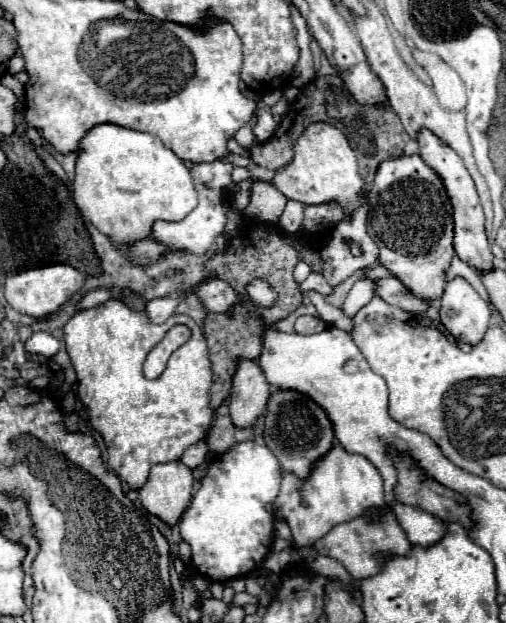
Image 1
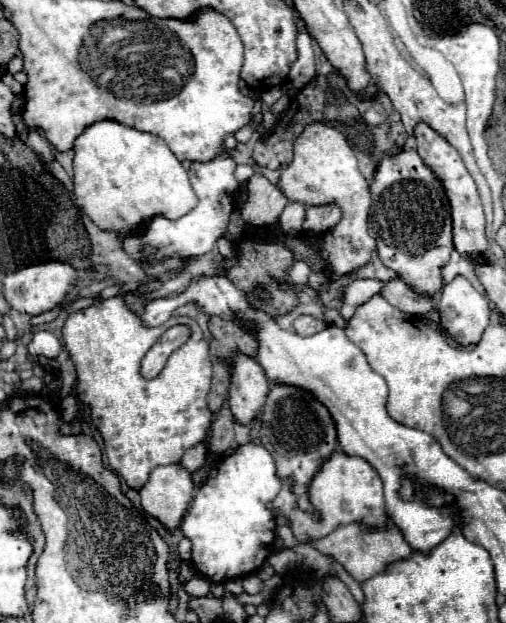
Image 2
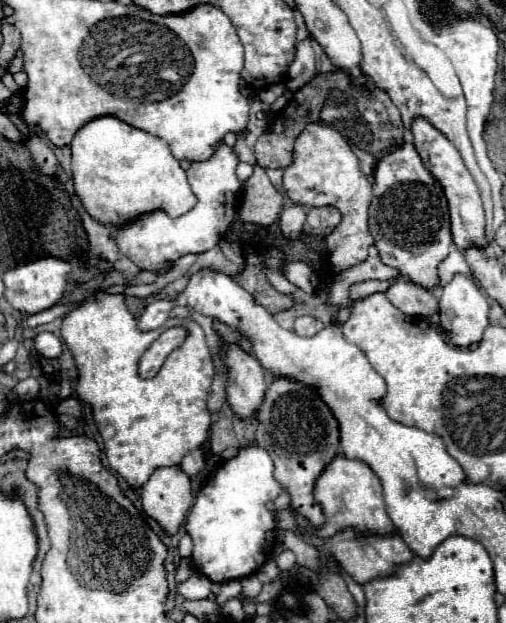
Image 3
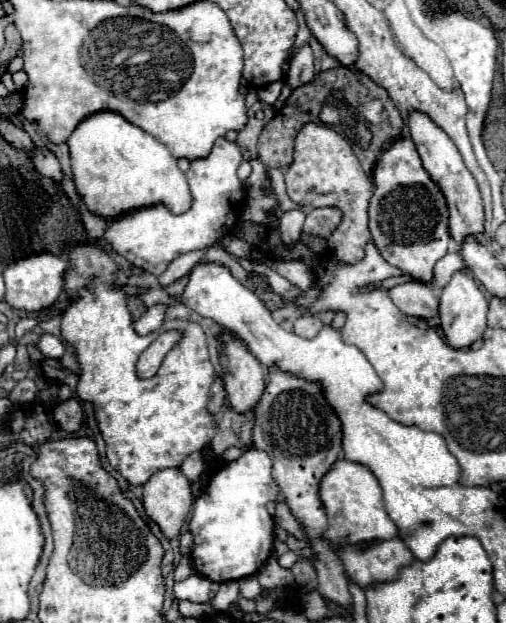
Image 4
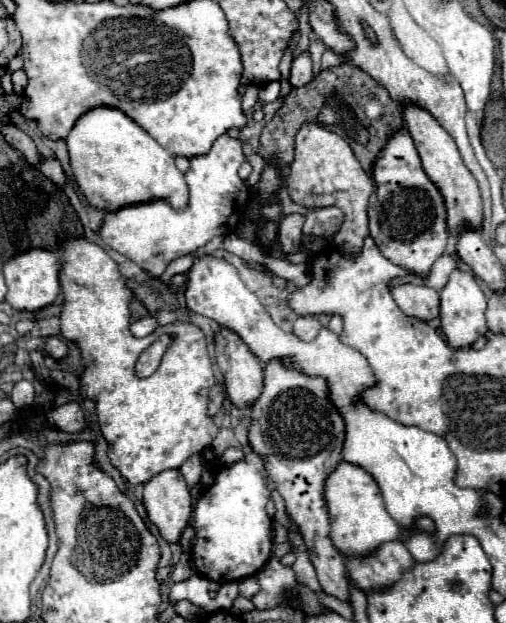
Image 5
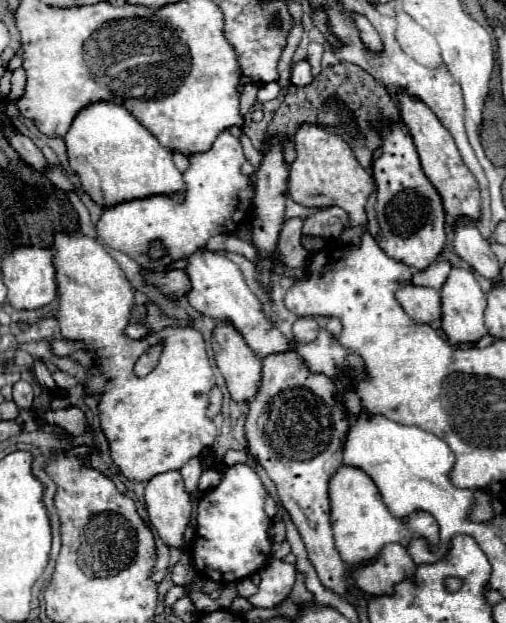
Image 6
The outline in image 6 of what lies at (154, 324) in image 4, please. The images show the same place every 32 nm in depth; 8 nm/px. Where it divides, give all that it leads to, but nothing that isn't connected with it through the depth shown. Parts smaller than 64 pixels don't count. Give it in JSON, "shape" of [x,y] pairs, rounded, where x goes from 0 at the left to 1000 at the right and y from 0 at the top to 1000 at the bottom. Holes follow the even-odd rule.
{"shape":[[[273,517],[273,520],[257,520],[257,523],[249,526],[249,536],[261,539],[261,543],[285,543],[285,539],[296,536],[296,530],[300,530],[300,526],[296,526],[289,517]]]}

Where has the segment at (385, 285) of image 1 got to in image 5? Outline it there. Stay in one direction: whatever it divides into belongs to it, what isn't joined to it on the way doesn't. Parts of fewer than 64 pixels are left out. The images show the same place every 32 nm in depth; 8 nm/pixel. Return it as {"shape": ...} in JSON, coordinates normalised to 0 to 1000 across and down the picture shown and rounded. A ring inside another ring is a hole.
{"shape":[[[794,456],[775,462],[775,478],[802,507],[818,507],[838,517],[862,510],[870,501],[870,475],[846,459]]]}

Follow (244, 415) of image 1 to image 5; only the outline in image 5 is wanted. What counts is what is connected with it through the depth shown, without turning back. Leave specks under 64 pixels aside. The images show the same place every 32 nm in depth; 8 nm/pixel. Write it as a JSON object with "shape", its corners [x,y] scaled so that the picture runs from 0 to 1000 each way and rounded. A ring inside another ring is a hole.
{"shape":[[[451,526],[427,533],[427,575],[455,645],[466,655],[498,652],[522,623],[522,584]]]}

